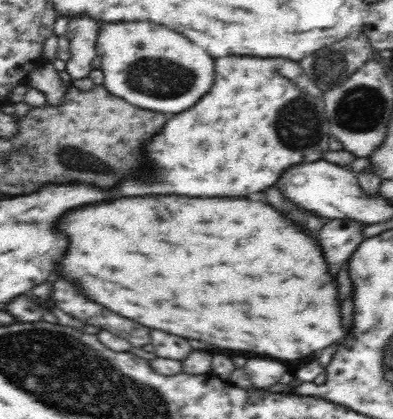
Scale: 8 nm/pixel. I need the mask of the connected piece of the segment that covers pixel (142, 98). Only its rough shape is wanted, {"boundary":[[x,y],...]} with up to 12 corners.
{"boundary":[[100,22],[102,86],[179,114],[213,58],[165,24]]}

